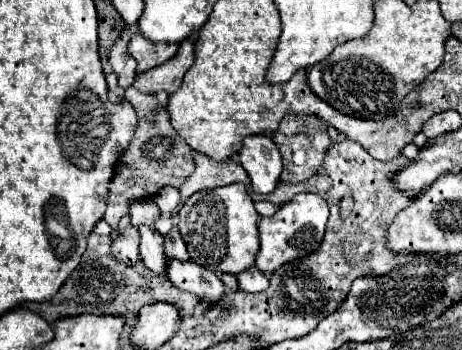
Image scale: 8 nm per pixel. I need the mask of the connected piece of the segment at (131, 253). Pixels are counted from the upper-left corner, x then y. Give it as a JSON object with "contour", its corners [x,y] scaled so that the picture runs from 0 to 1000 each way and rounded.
{"contour":[[[275,646],[275,657],[245,686],[245,737],[275,760],[301,749],[301,657],[292,646]]]}

